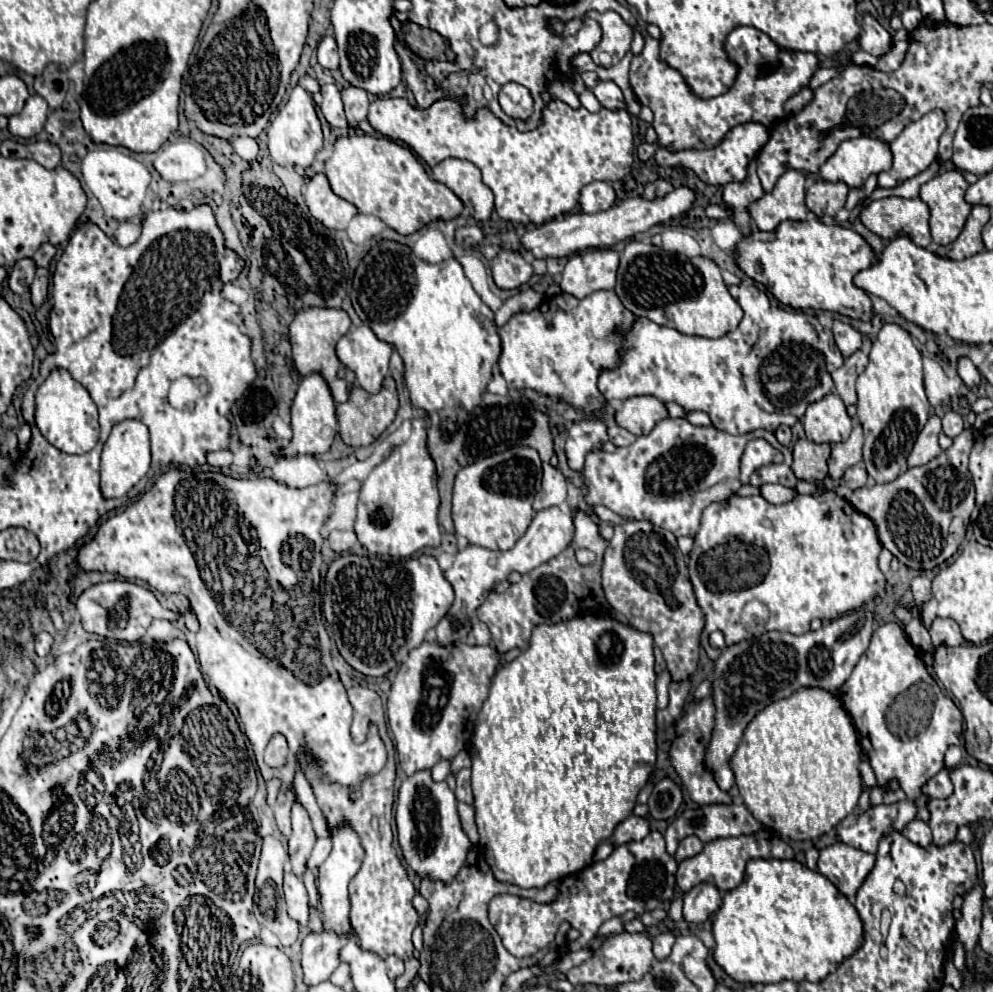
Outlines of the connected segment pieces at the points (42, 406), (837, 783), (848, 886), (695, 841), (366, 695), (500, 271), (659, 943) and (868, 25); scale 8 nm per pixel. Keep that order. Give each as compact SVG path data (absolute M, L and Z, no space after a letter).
M53 370L49 378L39 386L35 402L37 428L55 448L67 454L85 454L97 444L99 440L97 406L93 404L89 392L81 384L77 384L77 380L73 380L67 370Z
M799 688L793 696L765 706L745 728L731 758L735 784L749 812L785 840L817 840L847 818L863 792L859 774L859 740L843 704L821 688Z
M837 842L821 850L817 866L819 872L829 878L847 898L855 898L855 892L875 866L875 856Z
M687 836L685 840L681 840L679 848L677 848L677 854L675 854L675 860L681 862L685 858L691 858L695 854L699 854L703 850L703 842L697 838L697 836Z
M363 686L351 688L347 692L349 692L349 702L355 710L353 712L353 726L351 726L353 740L363 742L371 720L385 720L383 702L375 690L369 690Z
M501 250L493 258L491 274L499 288L513 290L513 288L519 288L521 284L529 282L529 278L533 276L533 268L531 268L531 264L527 264L523 260L523 256L519 252Z
M665 932L665 934L659 934L657 938L653 938L653 954L657 960L665 960L665 956L669 956L671 948L673 948L673 942L675 942L675 936L671 932Z
M863 16L861 26L863 26L863 34L859 36L861 48L877 58L885 56L893 46L893 36L873 16Z

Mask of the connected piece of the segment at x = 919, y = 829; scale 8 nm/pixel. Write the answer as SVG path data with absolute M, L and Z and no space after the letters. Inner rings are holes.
M911 820L903 830L901 834L913 842L913 844L919 844L919 846L929 846L931 844L931 830L925 822L921 820Z

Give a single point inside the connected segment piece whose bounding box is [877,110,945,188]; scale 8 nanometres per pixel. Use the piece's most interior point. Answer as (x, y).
(916, 148)

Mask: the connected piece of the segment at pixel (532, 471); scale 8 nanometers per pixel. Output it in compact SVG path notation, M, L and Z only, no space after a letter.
M509 448L477 460L455 478L453 522L457 536L489 550L509 550L525 534L533 518L533 498L541 488L541 458L535 448Z

